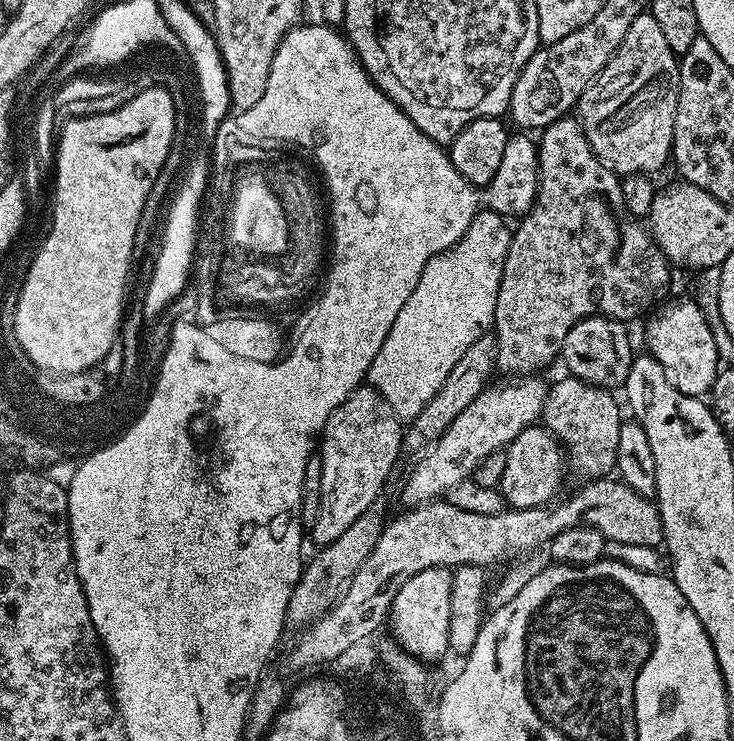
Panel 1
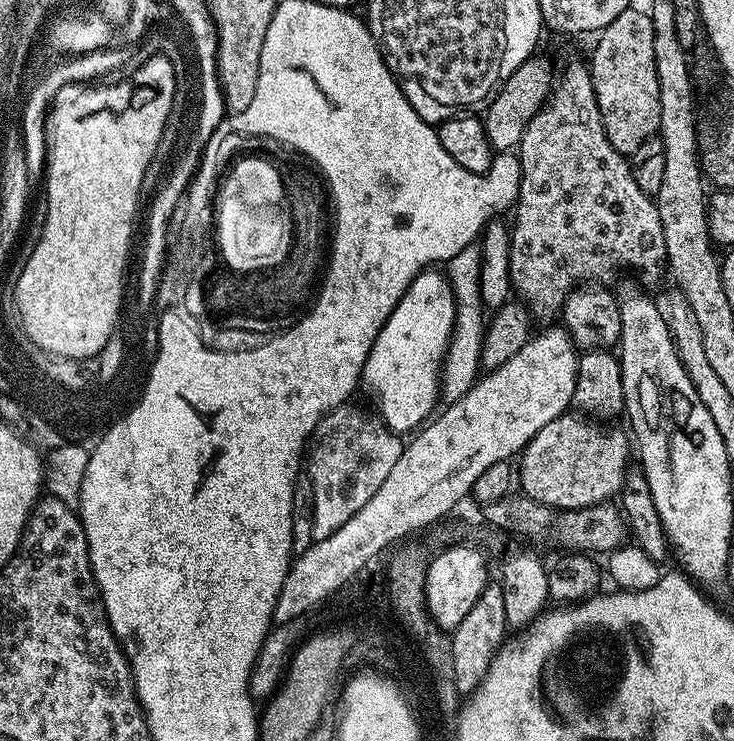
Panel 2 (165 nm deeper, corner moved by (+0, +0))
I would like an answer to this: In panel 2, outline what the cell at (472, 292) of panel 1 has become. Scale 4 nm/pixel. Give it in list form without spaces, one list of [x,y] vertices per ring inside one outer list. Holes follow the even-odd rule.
[[[473,246],[462,250],[448,262],[448,277],[456,296],[456,322],[452,340],[442,369],[441,393],[445,403],[464,397],[472,389],[480,372],[480,351],[483,348],[484,314],[480,302],[480,249]]]

